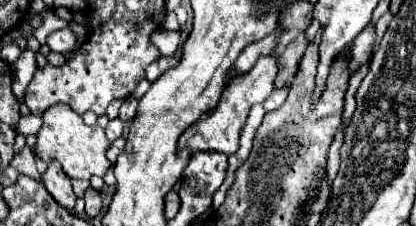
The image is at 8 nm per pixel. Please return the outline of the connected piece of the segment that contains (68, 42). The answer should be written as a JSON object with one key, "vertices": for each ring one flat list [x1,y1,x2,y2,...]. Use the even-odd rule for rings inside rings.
{"vertices":[[63,28,63,30,55,30,47,36,47,44,53,52,73,52,77,48,77,40,75,40,75,34,69,30,69,28]]}

